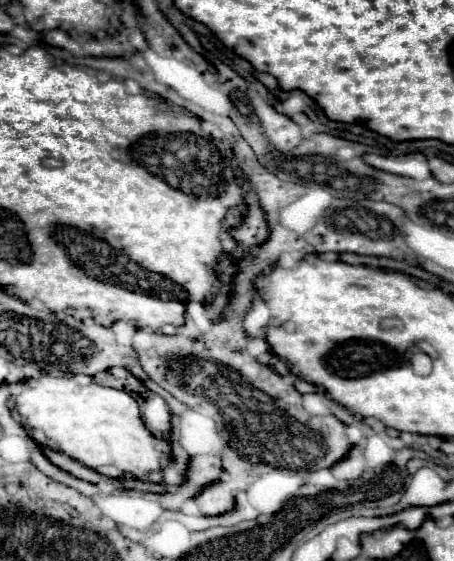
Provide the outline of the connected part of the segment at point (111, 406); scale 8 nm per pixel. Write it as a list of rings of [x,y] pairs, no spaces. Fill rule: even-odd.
[[[50,375],[14,383],[10,385],[10,393],[14,409],[28,429],[40,429],[56,443],[58,451],[86,467],[114,479],[126,473],[142,477],[144,473],[160,469],[162,453],[154,449],[154,437],[144,429],[138,405],[128,393],[96,383],[78,385],[72,377],[56,379]]]

